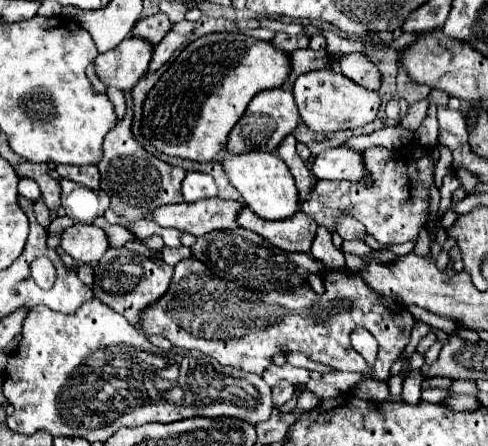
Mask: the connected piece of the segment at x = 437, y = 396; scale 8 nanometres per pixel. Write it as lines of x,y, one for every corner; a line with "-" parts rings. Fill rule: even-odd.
425,389
425,391
423,391
423,401
437,403
437,401
441,401
441,399
447,397
447,395
453,395
453,393
447,391
447,389

